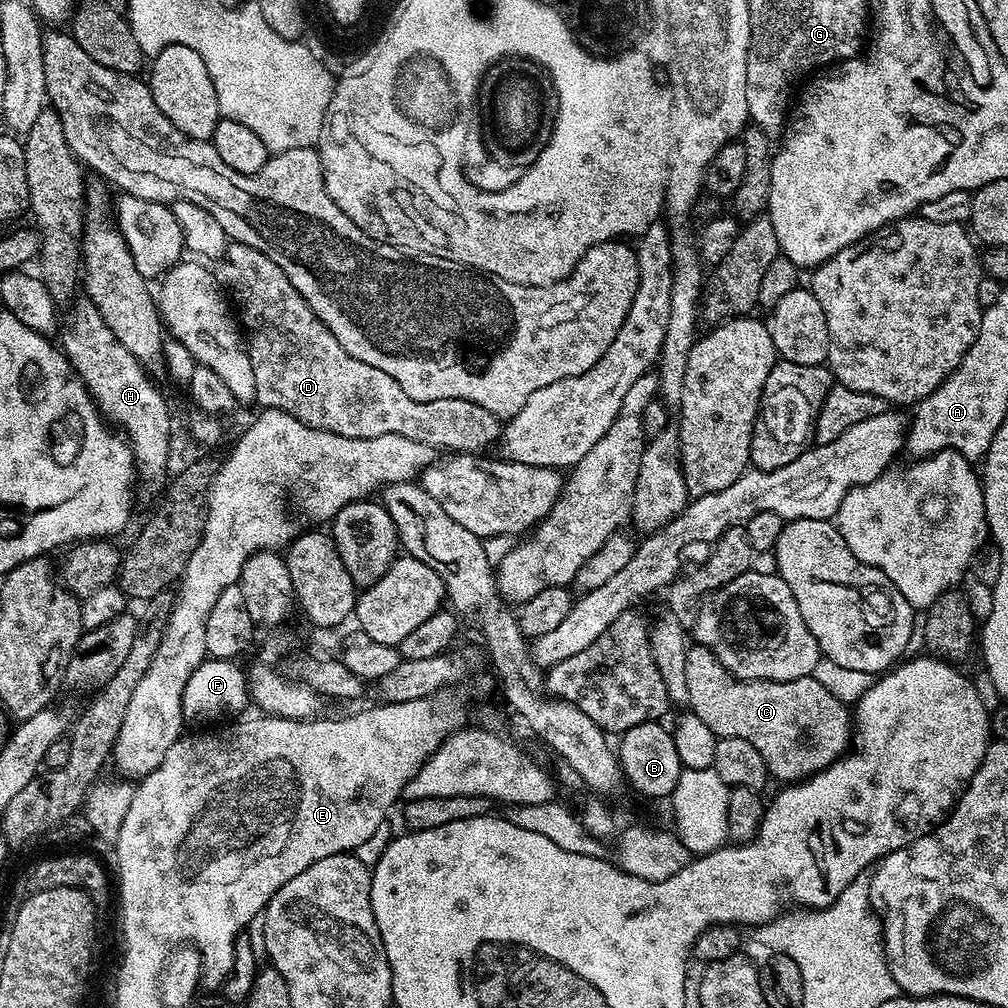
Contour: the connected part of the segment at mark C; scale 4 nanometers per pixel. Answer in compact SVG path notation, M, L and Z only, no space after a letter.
M693 643L686 654L686 694L690 712L700 718L717 738L729 733L746 736L751 746L762 754L769 777L776 779L777 776L784 780L780 782L806 780L808 775L804 770L815 770L817 773L830 767L849 751L854 735L854 716L849 705L834 698L834 694L830 694L830 690L826 690L826 686L822 686L822 682L818 682L812 675L794 678L790 682L738 680L724 669L718 658L714 658L710 649L698 643Z

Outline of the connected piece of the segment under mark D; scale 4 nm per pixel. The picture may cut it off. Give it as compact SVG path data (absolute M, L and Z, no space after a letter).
M229 243L222 257L222 264L224 264L225 276L223 279L226 281L231 303L238 313L238 320L242 325L243 335L246 337L250 366L254 366L255 403L260 404L261 409L277 408L306 422L311 428L321 428L327 432L342 434L346 438L378 438L382 434L402 434L404 438L414 438L414 442L429 444L437 450L450 448L448 450L454 454L480 454L485 451L484 447L487 444L495 445L499 441L502 435L502 420L501 417L490 414L490 410L482 410L482 406L462 398L438 398L434 402L414 402L414 398L410 398L410 394L406 394L406 390L402 390L402 386L398 386L398 382L394 382L394 378L390 378L390 374L378 370L378 366L366 366L366 362L360 362L358 358L354 358L354 354L348 354L342 348L342 342L338 342L338 338L334 338L334 334L330 334L328 327L314 314L314 310L306 302L306 298L302 298L302 294L298 294L298 290L294 290L294 286L290 286L290 278L286 278L286 274L282 274L282 266L278 266L278 262L266 258L266 254L262 254L262 250L246 244Z

